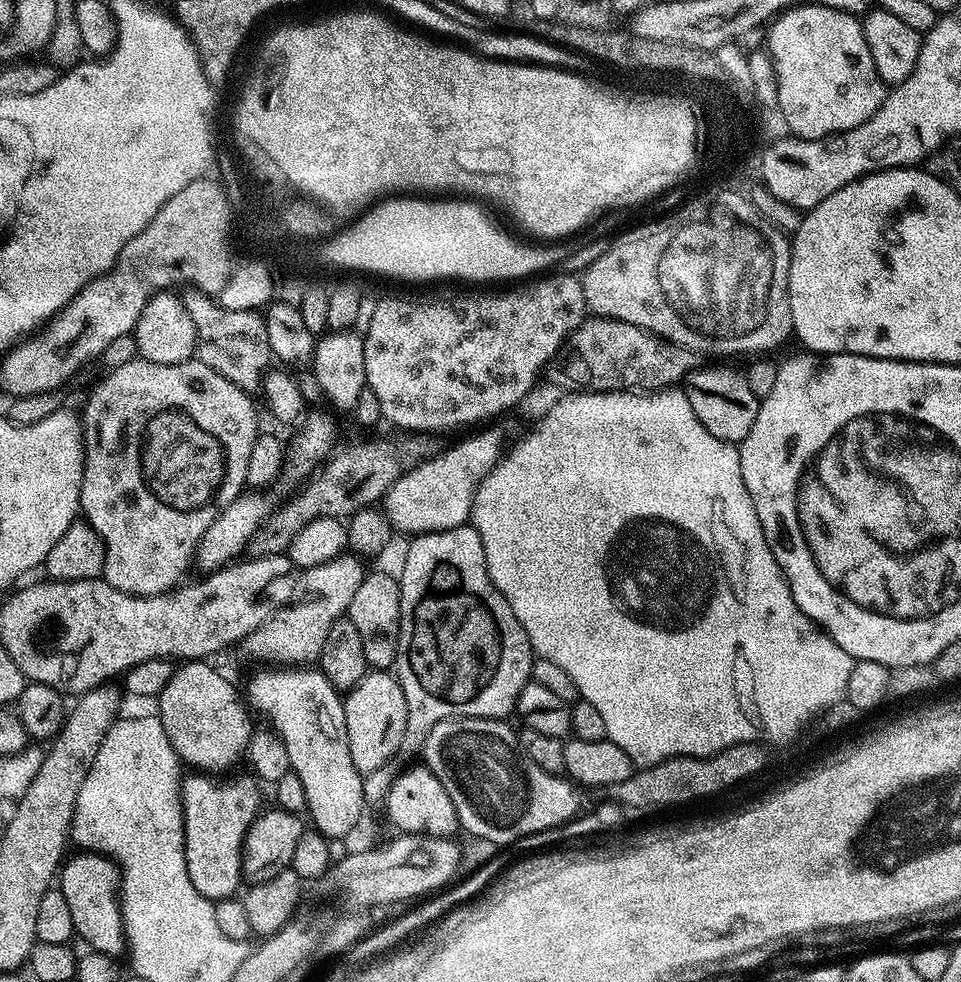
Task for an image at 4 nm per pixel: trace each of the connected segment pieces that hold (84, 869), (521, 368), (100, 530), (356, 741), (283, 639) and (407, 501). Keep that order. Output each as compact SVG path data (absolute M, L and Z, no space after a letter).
M85 852L76 855L80 856L69 855L58 872L58 887L70 906L70 918L74 918L74 933L88 943L87 947L91 951L119 957L126 941L120 921L118 869L105 856Z
M548 274L543 278L533 279L531 282L521 283L519 286L512 286L509 292L436 292L433 296L384 296L380 301L377 302L376 305L372 308L372 317L368 320L368 332L365 331L363 333L364 338L364 383L366 387L374 392L376 398L378 398L378 406L380 407L381 417L385 421L387 419L392 424L397 424L398 427L404 428L400 430L407 430L412 434L445 434L444 432L448 432L451 428L464 428L467 424L476 424L472 426L480 426L485 422L491 421L493 418L491 416L496 416L499 412L504 412L507 408L512 408L516 403L519 402L520 399L523 398L524 395L527 394L528 391L531 390L532 387L536 384L536 376L538 380L538 375L543 371L544 365L548 363L549 360L552 359L553 356L559 353L559 350L562 345L564 345L564 341L568 339L568 336L573 332L573 330L580 324L584 323L586 319L586 309L584 306L584 286L583 283L579 279L576 280L572 276L552 276L556 274Z
M137 358L126 362L126 366L111 369L92 388L88 401L82 411L82 427L84 429L84 473L82 474L82 490L80 491L80 511L83 519L91 525L104 543L104 575L103 580L110 586L122 590L131 596L163 596L173 591L185 579L184 571L196 555L202 534L210 530L214 518L218 518L220 509L230 506L245 491L247 466L254 442L258 435L256 428L256 408L252 405L252 396L243 392L234 382L222 378L210 366L201 360L183 360L177 364L163 364Z
M369 670L355 686L347 689L343 702L350 758L354 758L354 766L361 774L370 773L398 753L408 713L406 694L402 694L402 686L391 671Z
M341 554L330 562L322 562L322 566L303 569L299 573L298 584L301 589L308 588L308 597L305 600L293 599L266 618L258 630L242 641L245 654L257 660L260 666L308 666L311 660L312 663L319 661L330 626L347 613L354 593L358 591L358 586L362 586L366 568L359 562L355 555Z
M495 424L488 426L493 428L473 431L476 432L473 436L458 441L453 448L445 447L437 455L421 459L415 466L409 467L412 469L405 476L387 485L382 499L382 512L397 533L441 532L459 528L469 519L472 495L477 485L501 460L509 443L507 426Z

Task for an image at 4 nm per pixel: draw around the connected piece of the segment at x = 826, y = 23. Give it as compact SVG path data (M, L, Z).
M802 2L775 17L767 32L766 51L776 69L776 102L784 115L783 127L787 131L789 128L793 137L822 140L839 132L854 130L865 124L882 106L886 85L878 70L874 70L874 58L870 58L870 46L866 46L864 25L853 13L830 10L815 2Z

